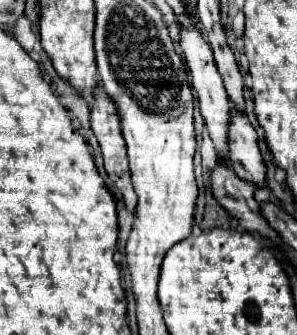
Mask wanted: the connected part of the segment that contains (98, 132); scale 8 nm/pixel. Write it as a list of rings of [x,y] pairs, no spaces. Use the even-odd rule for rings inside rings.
[[[96,87],[96,95],[92,95],[90,103],[90,127],[98,139],[102,149],[104,167],[108,177],[116,183],[116,187],[124,195],[126,209],[136,209],[136,193],[130,181],[126,143],[120,131],[120,115],[116,115],[116,107],[112,107],[112,99],[104,95],[104,87]]]

